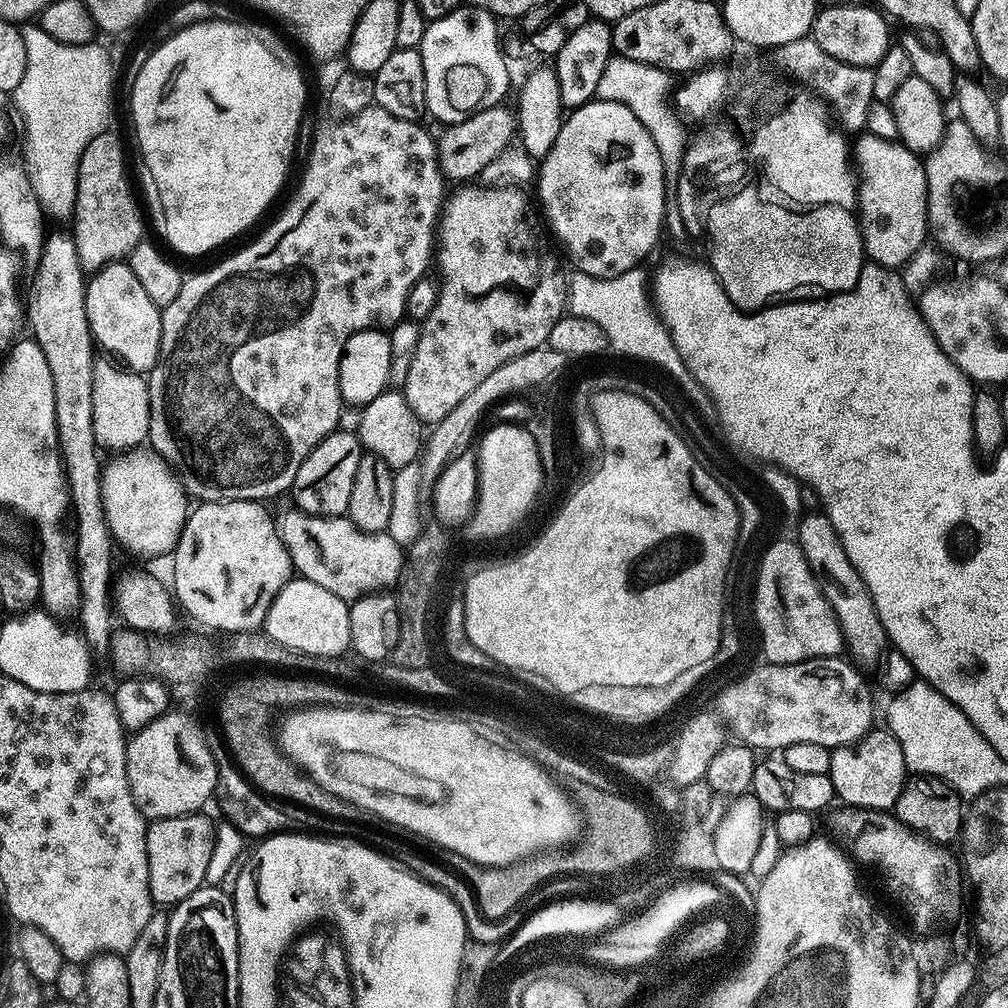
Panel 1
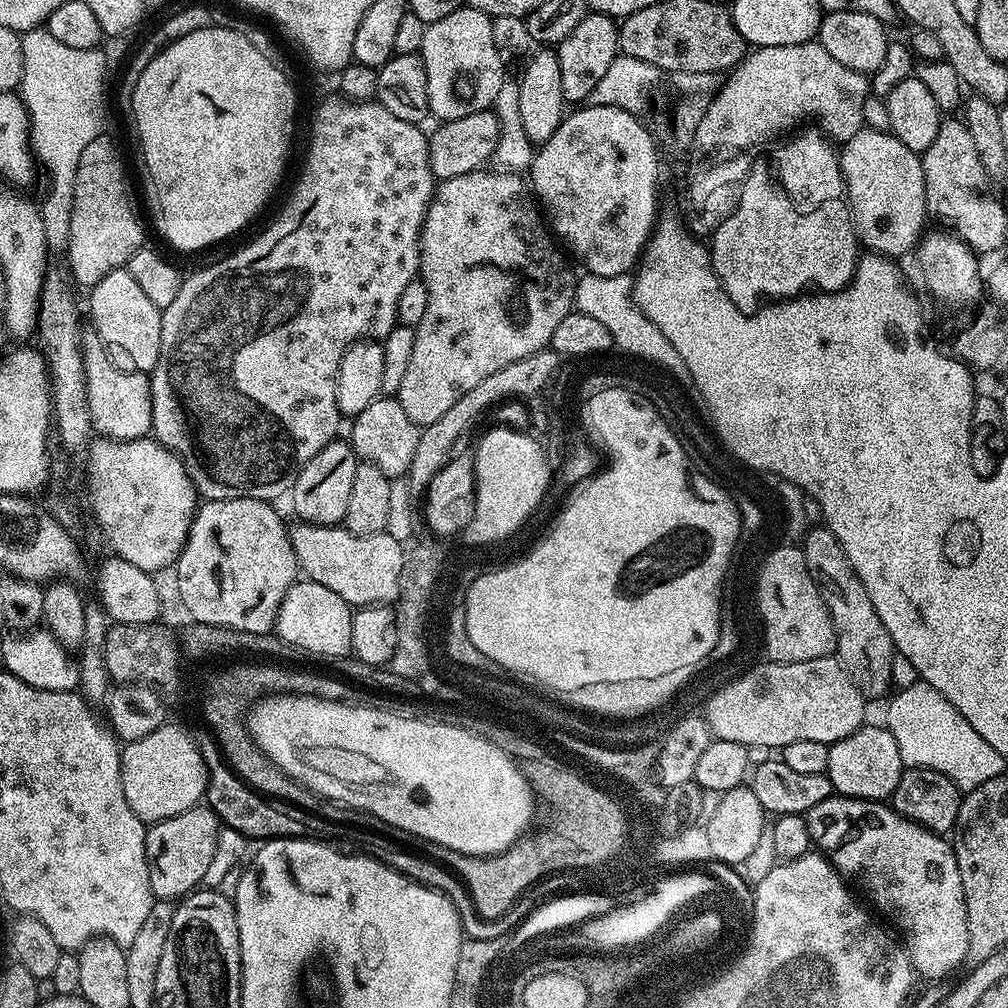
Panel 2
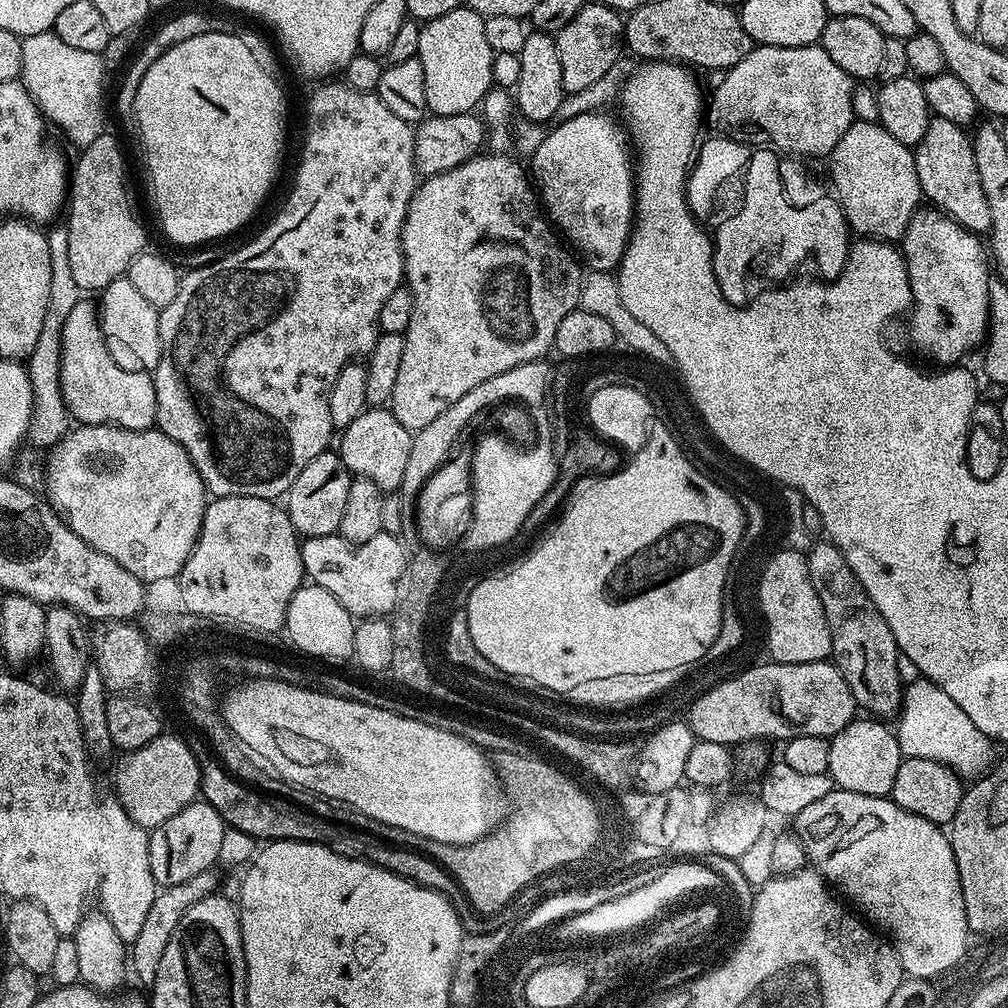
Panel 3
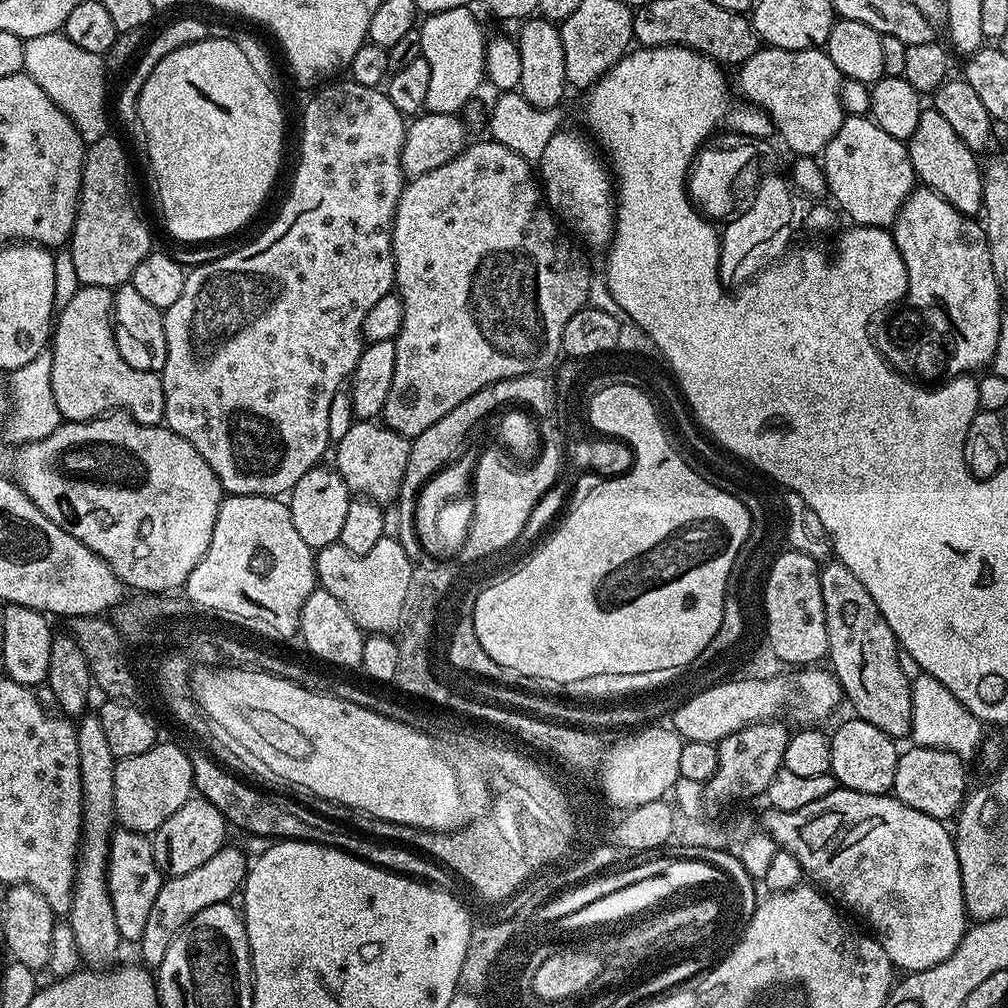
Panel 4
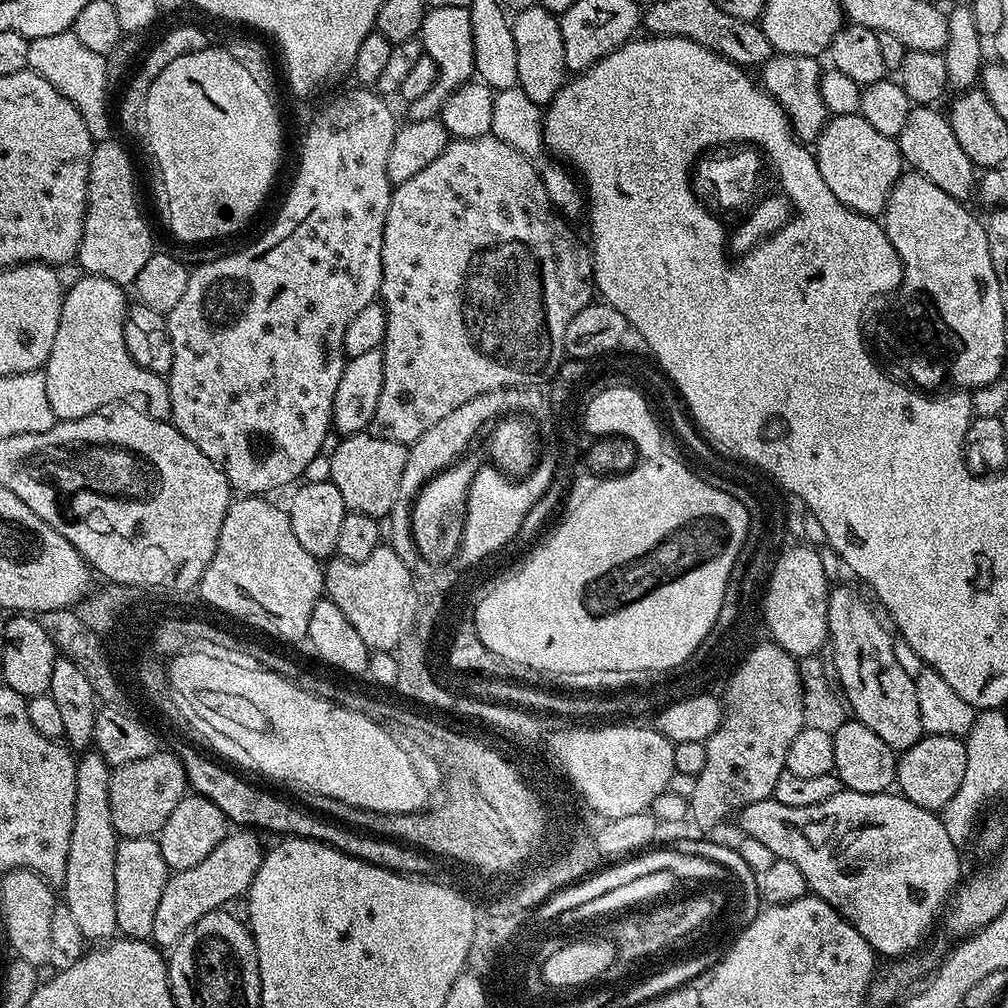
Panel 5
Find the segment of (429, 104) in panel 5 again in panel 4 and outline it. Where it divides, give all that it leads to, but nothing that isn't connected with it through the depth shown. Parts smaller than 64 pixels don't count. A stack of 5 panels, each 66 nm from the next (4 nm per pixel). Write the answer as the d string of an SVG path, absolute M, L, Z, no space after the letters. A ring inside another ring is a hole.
M471 7L442 10L419 21L420 54L426 58L430 87L426 89L425 109L438 114L456 114L473 101L472 95L485 83L484 51L486 35L480 29Z

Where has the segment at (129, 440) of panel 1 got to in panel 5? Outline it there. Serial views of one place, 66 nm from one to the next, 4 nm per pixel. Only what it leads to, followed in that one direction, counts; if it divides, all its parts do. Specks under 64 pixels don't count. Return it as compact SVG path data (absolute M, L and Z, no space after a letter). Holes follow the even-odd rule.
M87 274L81 275L80 280L65 291L58 334L54 334L54 350L50 350L50 358L42 369L46 378L46 398L50 398L50 410L54 410L57 421L89 416L132 398L128 396L145 396L152 403L151 415L158 420L171 417L170 394L165 377L138 366L138 362L130 358L130 350L126 350L124 319L128 316L130 300L124 297L124 292L125 289L119 284Z

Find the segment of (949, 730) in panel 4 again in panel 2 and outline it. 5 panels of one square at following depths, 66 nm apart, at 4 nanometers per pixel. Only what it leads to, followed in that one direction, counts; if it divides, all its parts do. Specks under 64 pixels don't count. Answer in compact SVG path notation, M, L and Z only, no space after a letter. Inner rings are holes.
M919 679L916 684L899 689L895 694L897 696L888 704L886 726L890 734L894 734L894 742L898 742L898 754L902 754L905 768L925 768L946 774L946 778L955 782L964 794L1006 772L1006 757L998 754L998 750L994 750L994 746L990 746L990 742L986 742L986 738L982 738L982 734L978 734L978 730L974 730L974 726L970 726L970 722L966 722L966 718L938 694L938 690L934 690L934 686Z

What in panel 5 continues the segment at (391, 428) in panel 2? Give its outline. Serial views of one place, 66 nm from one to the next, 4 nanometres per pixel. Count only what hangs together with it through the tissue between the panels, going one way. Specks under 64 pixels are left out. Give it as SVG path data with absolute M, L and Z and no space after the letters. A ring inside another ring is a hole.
M368 430L357 436L343 437L326 462L329 472L327 475L332 484L338 486L345 509L377 518L387 517L398 498L398 485L402 482L407 453L408 445L385 440L383 436Z

